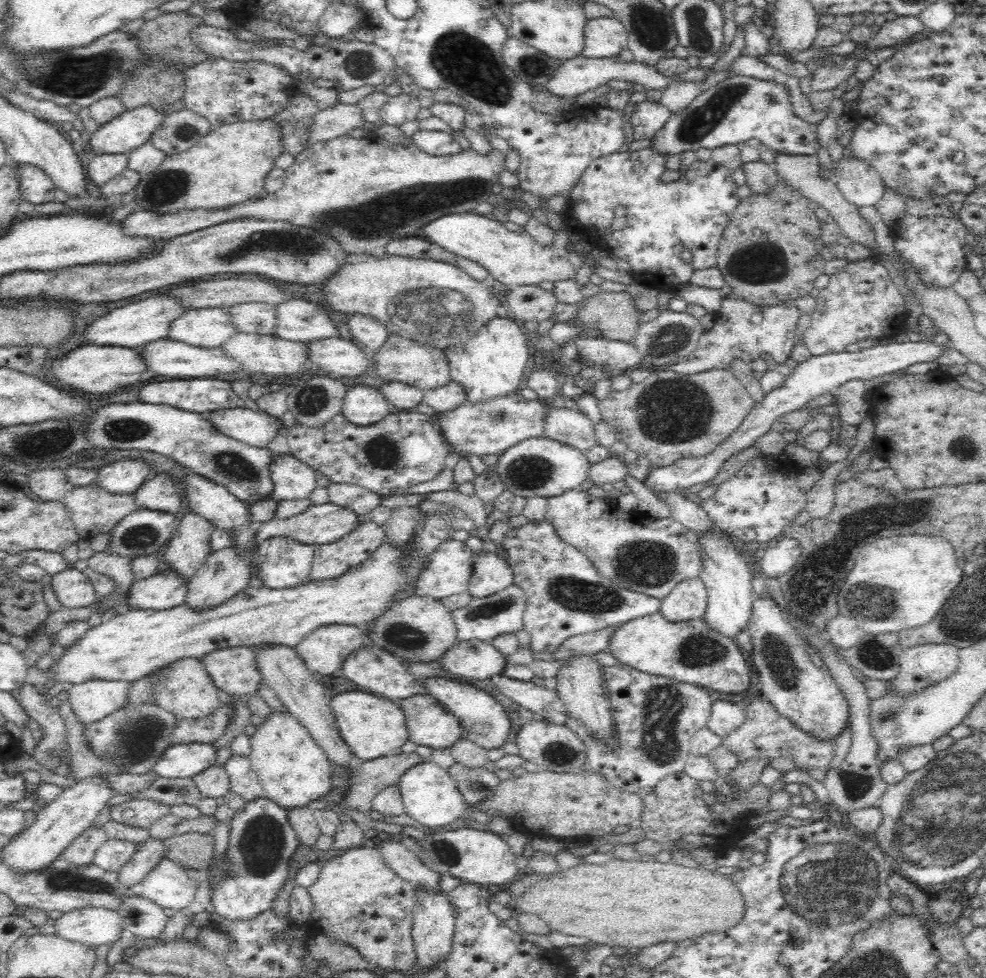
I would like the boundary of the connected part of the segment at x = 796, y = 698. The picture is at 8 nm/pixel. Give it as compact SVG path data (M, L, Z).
M765 593L755 598L752 604L752 614L748 618L747 628L753 646L752 664L758 669L758 676L762 684L763 698L768 700L779 714L788 718L797 728L812 733L819 740L830 740L835 742L837 736L850 724L850 706L831 678L827 669L822 669L812 662L810 655L806 652L806 644L801 636L795 632L794 627L784 618L781 608L775 600Z

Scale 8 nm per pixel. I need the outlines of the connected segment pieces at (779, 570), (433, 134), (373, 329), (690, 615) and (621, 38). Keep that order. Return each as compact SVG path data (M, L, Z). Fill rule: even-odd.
M779 537L760 559L761 570L772 578L778 578L796 564L801 554L802 547L795 538Z
M419 129L410 139L427 155L442 155L447 159L455 159L462 150L460 144L444 131Z
M354 313L347 317L346 322L354 342L365 346L369 353L378 351L390 336L386 325L372 316Z
M699 577L679 582L662 600L659 613L668 622L703 618L707 588Z
M617 18L587 19L584 42L580 54L586 58L616 57L627 46L627 30Z

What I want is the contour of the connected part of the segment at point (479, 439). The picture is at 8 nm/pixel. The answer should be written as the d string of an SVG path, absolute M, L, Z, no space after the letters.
M521 394L496 396L490 400L468 402L456 406L454 410L434 413L434 425L444 436L450 452L458 455L468 452L481 457L484 454L500 455L514 444L528 438L544 436L544 420L550 410L550 403L538 398L527 400Z

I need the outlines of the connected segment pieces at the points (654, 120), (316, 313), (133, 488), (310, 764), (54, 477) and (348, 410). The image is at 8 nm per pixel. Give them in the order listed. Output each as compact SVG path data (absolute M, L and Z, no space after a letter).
M658 101L638 102L636 112L632 114L629 121L634 128L635 140L654 138L656 132L662 130L662 126L670 118L670 114L671 110Z
M292 296L275 307L276 337L308 344L339 336L338 322L319 303Z
M126 458L107 464L98 470L95 484L111 494L135 493L150 473L150 466L144 460Z
M272 712L264 724L249 730L252 752L249 760L265 796L288 810L306 807L330 792L333 766L310 732L290 713Z
M42 468L36 472L30 472L28 474L30 478L30 484L28 484L27 491L33 498L40 499L42 501L61 501L62 497L66 496L68 492L71 492L75 487L66 479L66 474L62 468Z
M349 386L344 395L342 415L356 425L369 425L393 411L380 389L370 386Z

